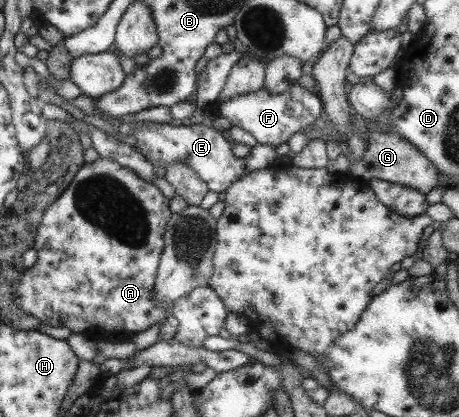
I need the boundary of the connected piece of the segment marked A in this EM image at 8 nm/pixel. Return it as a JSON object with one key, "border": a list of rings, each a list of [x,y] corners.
{"border":[[[97,158],[91,163],[84,163],[70,180],[69,186],[44,210],[41,223],[37,228],[32,248],[36,252],[36,261],[31,267],[27,267],[18,278],[16,286],[16,305],[19,312],[34,316],[45,326],[60,326],[69,328],[73,332],[81,333],[91,340],[115,340],[117,336],[125,333],[137,334],[149,328],[155,322],[164,322],[167,316],[169,304],[158,302],[154,299],[154,276],[157,270],[158,260],[163,248],[162,239],[168,218],[172,215],[168,200],[161,191],[153,184],[137,177],[133,171],[123,167],[110,158]]]}

